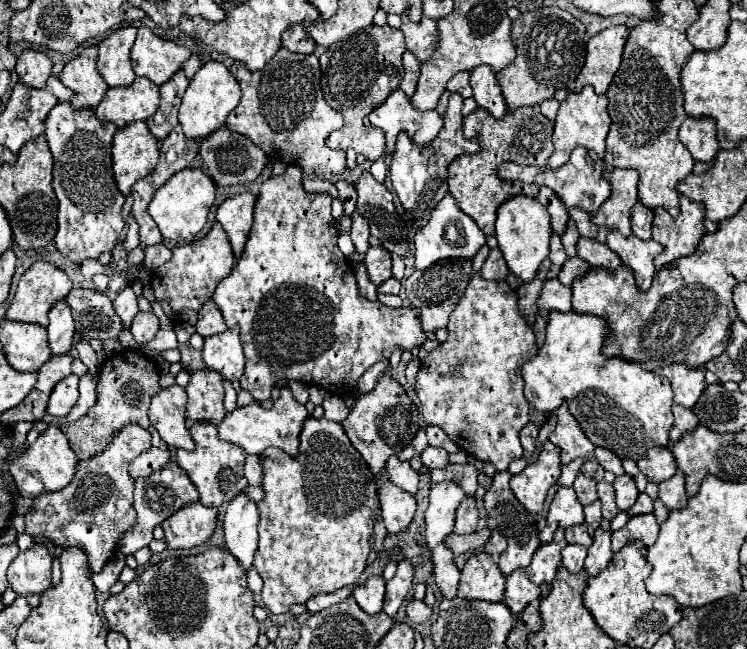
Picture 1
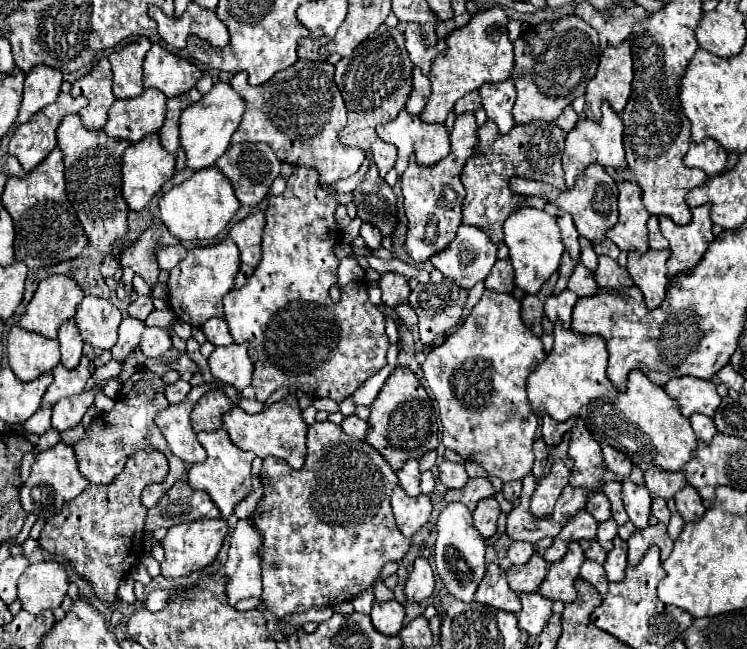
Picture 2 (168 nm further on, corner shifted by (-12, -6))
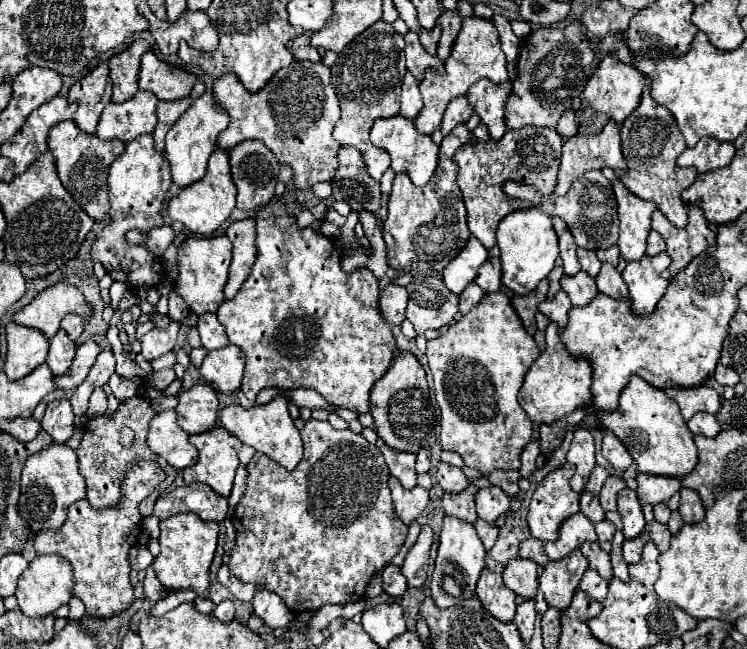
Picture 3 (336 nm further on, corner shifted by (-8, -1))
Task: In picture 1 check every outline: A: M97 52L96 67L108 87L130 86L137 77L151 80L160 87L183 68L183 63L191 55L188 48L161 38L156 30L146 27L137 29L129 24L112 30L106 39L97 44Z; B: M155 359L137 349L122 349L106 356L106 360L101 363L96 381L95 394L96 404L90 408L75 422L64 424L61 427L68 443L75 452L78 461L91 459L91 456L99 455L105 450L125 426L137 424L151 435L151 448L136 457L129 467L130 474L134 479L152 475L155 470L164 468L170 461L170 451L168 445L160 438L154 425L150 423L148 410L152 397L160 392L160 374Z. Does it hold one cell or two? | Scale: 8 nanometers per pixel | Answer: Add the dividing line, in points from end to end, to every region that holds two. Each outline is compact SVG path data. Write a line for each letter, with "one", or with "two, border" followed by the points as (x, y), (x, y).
A: two, border (137, 29), (130, 49), (130, 62), (136, 77)
B: one

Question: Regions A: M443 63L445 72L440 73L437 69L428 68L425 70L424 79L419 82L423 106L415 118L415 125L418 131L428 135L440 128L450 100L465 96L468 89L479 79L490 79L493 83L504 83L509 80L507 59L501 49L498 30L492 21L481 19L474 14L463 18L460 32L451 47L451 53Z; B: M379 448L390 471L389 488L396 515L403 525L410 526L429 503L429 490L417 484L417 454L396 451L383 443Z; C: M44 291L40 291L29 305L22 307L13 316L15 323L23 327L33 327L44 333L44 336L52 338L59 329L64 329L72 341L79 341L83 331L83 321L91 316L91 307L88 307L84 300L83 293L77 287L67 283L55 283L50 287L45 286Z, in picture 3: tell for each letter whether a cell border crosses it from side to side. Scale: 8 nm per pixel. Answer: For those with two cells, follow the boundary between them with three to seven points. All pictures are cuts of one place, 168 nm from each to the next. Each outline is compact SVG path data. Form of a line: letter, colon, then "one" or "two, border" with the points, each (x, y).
A: one
B: two, border (391, 477), (393, 476), (406, 488), (412, 488), (417, 484)
C: two, border (83, 319), (76, 312), (70, 312), (60, 321), (61, 327)

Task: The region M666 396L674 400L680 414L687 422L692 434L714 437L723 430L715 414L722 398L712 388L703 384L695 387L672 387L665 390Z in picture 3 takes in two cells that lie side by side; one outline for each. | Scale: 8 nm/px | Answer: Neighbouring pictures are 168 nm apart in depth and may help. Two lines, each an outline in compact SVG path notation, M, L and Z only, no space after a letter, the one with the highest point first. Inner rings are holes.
M703 384L695 387L672 387L665 390L666 396L674 400L680 414L687 422L699 412L716 414L722 398L712 388Z
M699 412L692 415L692 418L687 421L688 428L692 434L705 435L705 437L714 437L723 430L723 426L718 424L715 414Z

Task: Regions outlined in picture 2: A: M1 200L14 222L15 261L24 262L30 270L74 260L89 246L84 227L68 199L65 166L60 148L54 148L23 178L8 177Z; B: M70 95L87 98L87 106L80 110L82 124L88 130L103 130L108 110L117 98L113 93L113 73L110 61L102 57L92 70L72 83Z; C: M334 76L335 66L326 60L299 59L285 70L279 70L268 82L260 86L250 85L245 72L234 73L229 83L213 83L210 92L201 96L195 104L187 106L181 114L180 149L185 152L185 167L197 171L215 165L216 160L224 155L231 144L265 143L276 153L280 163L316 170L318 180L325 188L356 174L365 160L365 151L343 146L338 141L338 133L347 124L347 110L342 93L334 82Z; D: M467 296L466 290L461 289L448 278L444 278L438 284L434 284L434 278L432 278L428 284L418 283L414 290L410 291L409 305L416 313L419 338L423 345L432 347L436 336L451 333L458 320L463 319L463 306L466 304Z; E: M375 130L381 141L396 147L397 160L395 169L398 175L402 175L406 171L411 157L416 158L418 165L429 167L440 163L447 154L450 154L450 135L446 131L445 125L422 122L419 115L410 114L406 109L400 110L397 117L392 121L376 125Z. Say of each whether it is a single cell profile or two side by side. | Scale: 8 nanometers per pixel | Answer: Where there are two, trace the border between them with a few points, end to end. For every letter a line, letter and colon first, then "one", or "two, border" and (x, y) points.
A: one
B: one
C: two, border (230, 83), (231, 87), (245, 103), (244, 113), (235, 132), (231, 136), (231, 143)
D: one
E: one

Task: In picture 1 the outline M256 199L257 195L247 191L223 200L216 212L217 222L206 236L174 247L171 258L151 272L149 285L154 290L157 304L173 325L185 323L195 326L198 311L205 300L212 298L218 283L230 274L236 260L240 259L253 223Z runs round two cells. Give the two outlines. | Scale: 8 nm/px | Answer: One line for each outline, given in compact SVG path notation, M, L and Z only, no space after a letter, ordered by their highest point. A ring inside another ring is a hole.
M248 191L234 194L223 200L216 212L217 222L224 227L236 260L240 259L248 239L256 199L257 195Z
M214 222L212 229L201 240L192 240L189 244L181 243L171 252L171 258L151 272L149 285L154 290L157 304L173 325L185 323L195 326L198 311L205 300L212 298L218 283L236 265L234 251L222 224Z

